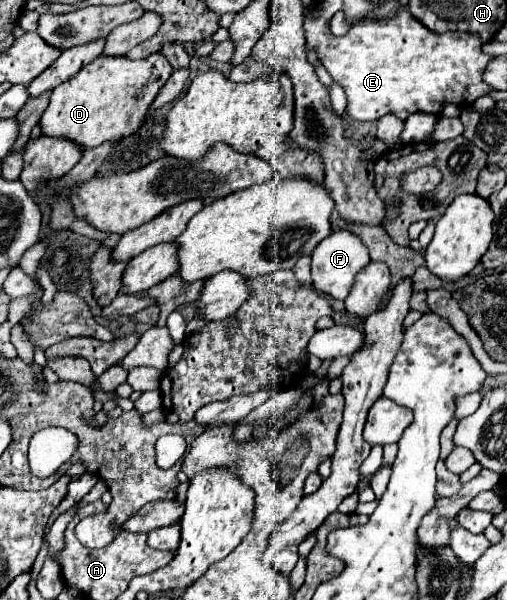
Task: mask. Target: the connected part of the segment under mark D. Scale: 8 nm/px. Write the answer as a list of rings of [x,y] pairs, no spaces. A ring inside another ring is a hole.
[[[151,54],[145,60],[99,56],[51,92],[49,106],[39,120],[41,132],[43,136],[53,138],[63,136],[79,144],[83,150],[91,150],[105,142],[119,142],[145,124],[147,110],[171,72],[171,64],[163,54]]]

